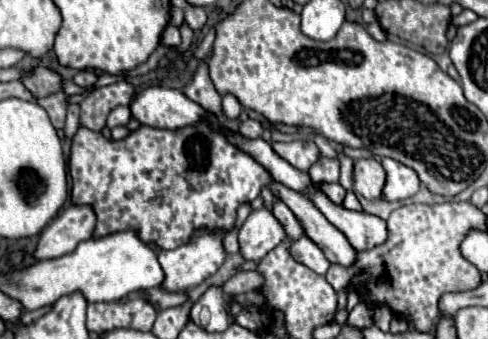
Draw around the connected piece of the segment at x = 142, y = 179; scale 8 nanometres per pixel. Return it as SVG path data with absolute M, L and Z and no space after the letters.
M202 120L194 126L184 126L184 128L176 128L176 130L162 130L162 128L152 128L152 126L140 126L138 130L130 132L126 138L122 140L108 140L104 138L100 132L92 132L84 126L78 128L78 132L72 138L72 148L70 148L70 178L72 178L72 204L74 206L90 206L96 214L96 228L92 238L104 238L116 232L134 232L142 242L146 244L156 244L162 250L174 250L186 242L192 240L196 230L222 230L222 232L230 232L236 224L236 210L242 204L252 202L254 198L260 196L262 186L270 184L270 176L268 172L246 152L242 152L238 146L230 144L230 140L226 140L226 136L222 136L222 132L208 120Z

